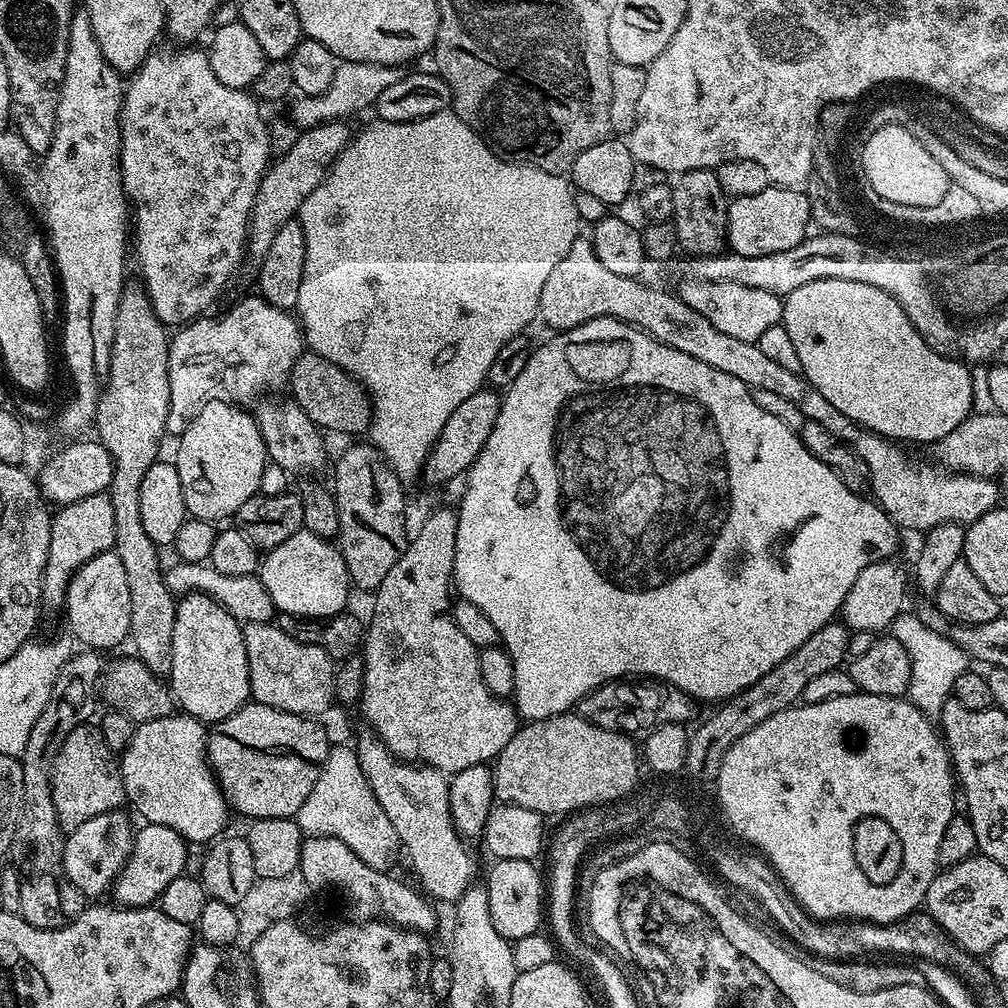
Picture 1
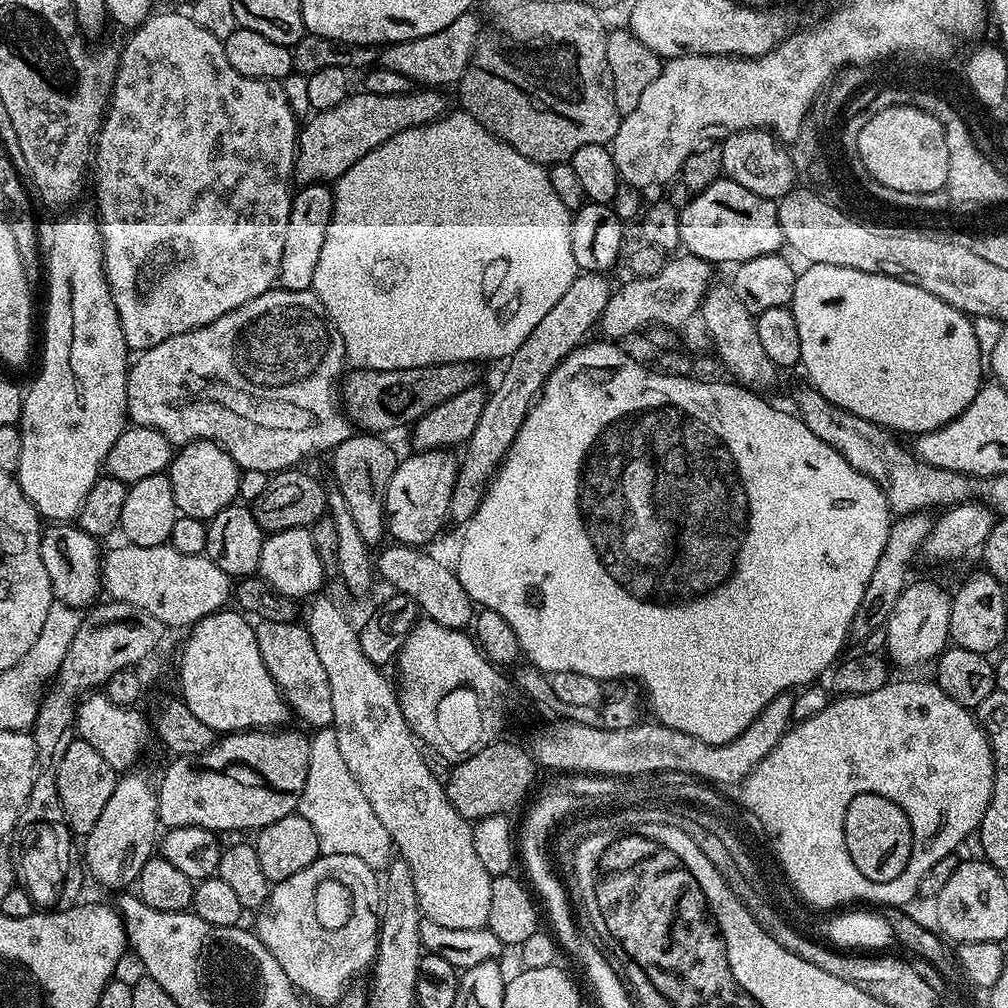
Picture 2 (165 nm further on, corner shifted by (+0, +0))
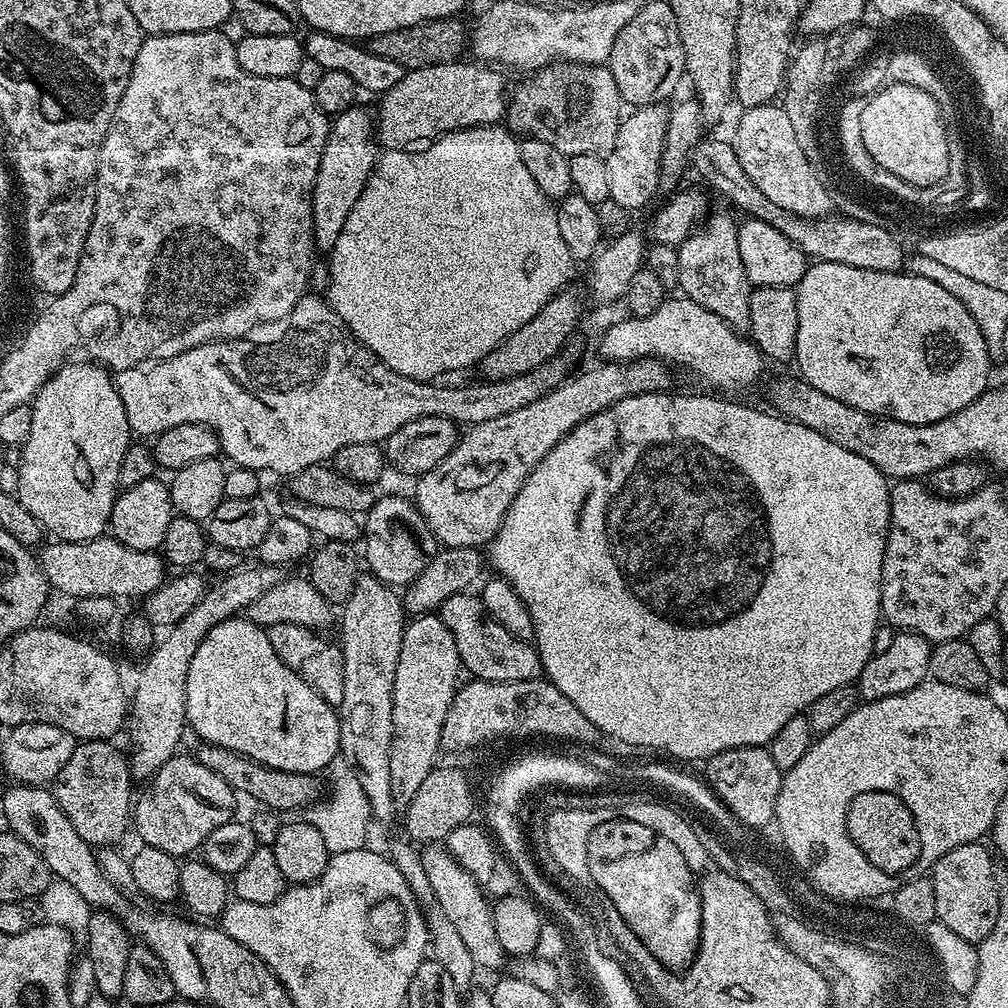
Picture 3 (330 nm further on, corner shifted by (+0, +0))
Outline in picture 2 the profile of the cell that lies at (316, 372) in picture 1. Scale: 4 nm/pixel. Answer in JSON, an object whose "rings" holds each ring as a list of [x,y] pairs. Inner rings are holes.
{"rings":[[[446,362],[394,370],[356,368],[342,380],[344,415],[364,434],[388,434],[395,428],[407,429],[422,419],[434,406],[442,406],[462,390],[477,387],[480,372],[473,362]]]}

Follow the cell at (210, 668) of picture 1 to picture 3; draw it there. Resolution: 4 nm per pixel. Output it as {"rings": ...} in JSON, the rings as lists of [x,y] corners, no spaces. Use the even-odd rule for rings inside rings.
{"rings":[[[247,618],[223,620],[218,626],[214,626],[214,630],[210,630],[210,634],[206,634],[206,638],[202,638],[198,650],[194,650],[194,658],[190,658],[190,670],[186,674],[186,714],[188,715],[187,727],[191,731],[193,728],[201,736],[199,739],[203,743],[217,744],[226,750],[234,750],[238,754],[249,756],[254,762],[265,764],[274,770],[320,774],[320,771],[324,772],[337,759],[340,752],[340,717],[337,709],[333,705],[327,704],[307,682],[298,678],[298,674],[294,674],[294,670],[290,670],[290,666],[286,666],[282,662],[282,658],[278,658],[278,654],[274,654],[274,646],[270,646],[267,631]]]}

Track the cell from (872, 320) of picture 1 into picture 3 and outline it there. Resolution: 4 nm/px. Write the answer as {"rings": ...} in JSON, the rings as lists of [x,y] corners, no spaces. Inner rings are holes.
{"rings":[[[821,260],[809,266],[794,291],[798,302],[798,342],[796,343],[794,364],[800,367],[799,375],[810,386],[814,386],[814,390],[822,390],[822,394],[830,394],[830,398],[838,398],[838,402],[846,402],[846,406],[854,406],[854,410],[862,410],[875,416],[887,416],[888,419],[898,422],[929,424],[938,422],[942,418],[970,406],[970,402],[974,402],[989,387],[988,366],[990,366],[990,359],[986,338],[982,336],[978,322],[971,317],[970,311],[966,310],[966,306],[962,302],[928,278],[911,275],[904,270],[875,272]]]}

